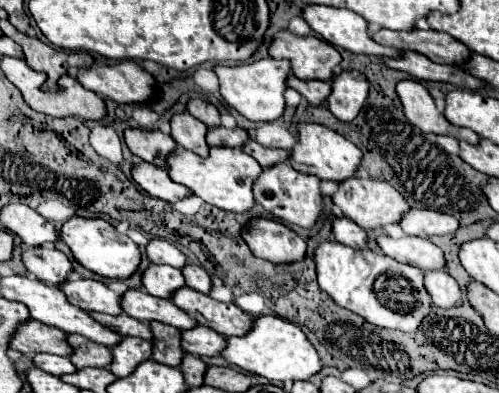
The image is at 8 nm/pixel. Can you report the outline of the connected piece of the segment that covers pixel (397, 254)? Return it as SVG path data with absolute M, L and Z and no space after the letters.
M379 236L377 246L387 256L405 262L409 266L417 266L421 270L441 270L445 266L445 258L441 248L431 244L427 238L419 236L403 236L403 238L389 238Z

